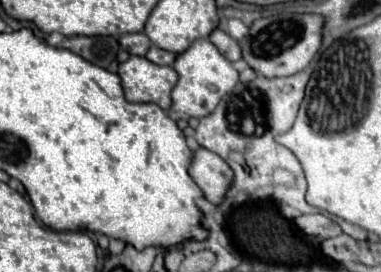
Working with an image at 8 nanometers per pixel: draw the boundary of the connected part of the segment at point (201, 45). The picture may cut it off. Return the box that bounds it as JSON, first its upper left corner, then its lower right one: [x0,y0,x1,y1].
[168,39,238,121]

